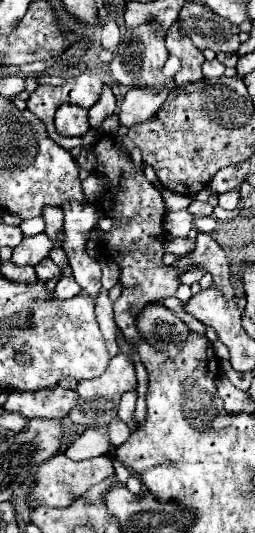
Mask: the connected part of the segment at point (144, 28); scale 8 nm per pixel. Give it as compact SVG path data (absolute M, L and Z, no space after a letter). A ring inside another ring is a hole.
M146 20L136 30L122 32L122 46L118 46L114 52L114 60L110 62L110 72L124 86L156 86L158 90L164 90L164 88L174 90L176 88L174 80L162 76L160 72L168 58L168 52L164 46L164 38L158 34L160 28L154 28L152 22L154 20Z

